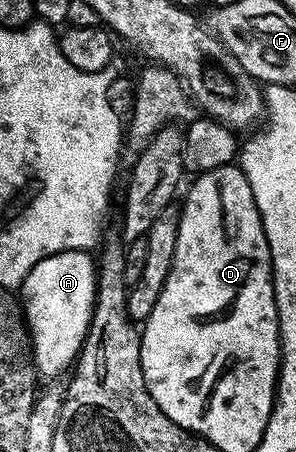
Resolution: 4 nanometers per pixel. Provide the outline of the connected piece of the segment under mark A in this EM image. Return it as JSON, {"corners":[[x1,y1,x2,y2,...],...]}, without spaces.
{"corners":[[64,250,47,256,27,272,19,287,19,301,25,311,25,321,33,343,33,365,42,379,57,380,77,361,81,346,89,334,89,321,93,315,93,301,97,299,97,267,95,258,88,250]]}

